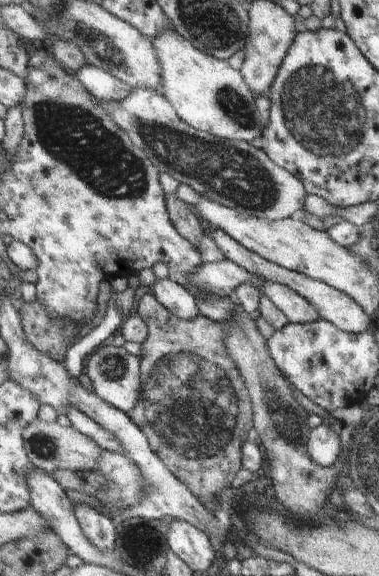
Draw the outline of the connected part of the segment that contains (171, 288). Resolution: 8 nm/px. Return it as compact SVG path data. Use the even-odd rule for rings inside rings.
M155 279L152 295L167 310L182 319L192 319L200 314L194 296L171 279Z

